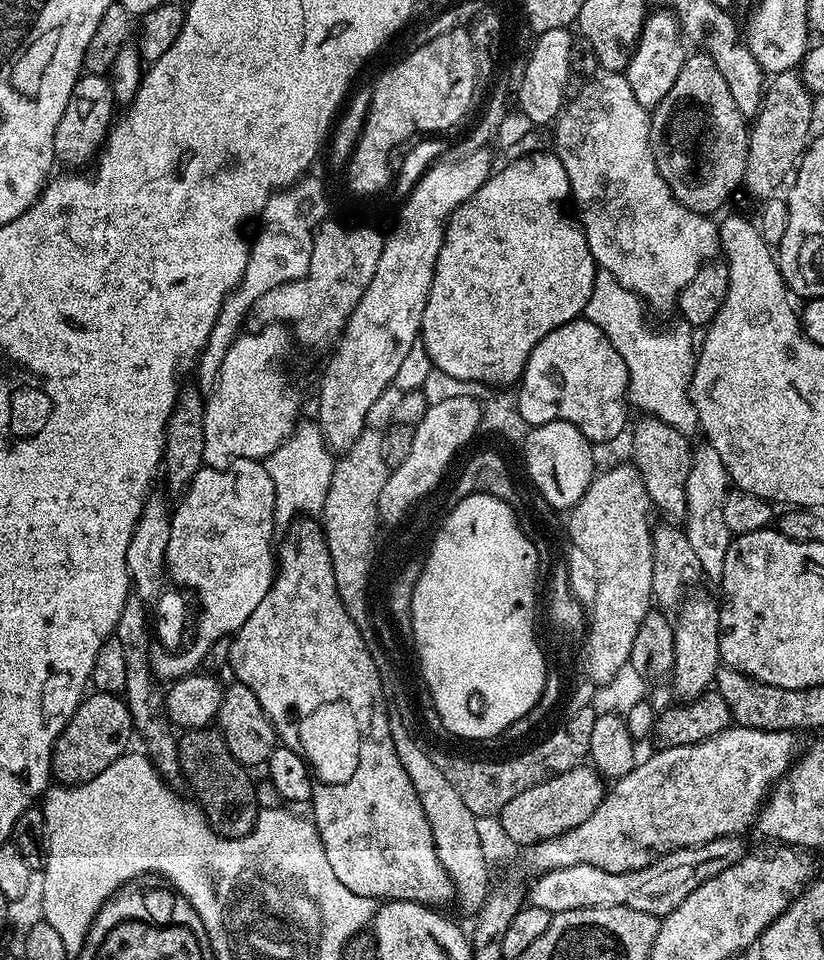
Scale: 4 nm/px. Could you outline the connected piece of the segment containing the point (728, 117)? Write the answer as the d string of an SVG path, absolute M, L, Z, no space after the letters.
M703 50L689 55L684 61L670 94L651 109L653 149L664 148L658 164L672 193L692 212L716 214L744 183L748 161L749 125L738 110L726 78L714 64L714 58Z

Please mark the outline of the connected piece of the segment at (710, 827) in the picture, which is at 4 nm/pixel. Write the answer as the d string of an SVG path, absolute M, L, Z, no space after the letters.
M733 726L697 744L659 749L650 761L637 763L630 774L615 781L605 791L598 810L594 810L582 826L574 826L574 830L566 830L566 834L527 845L523 849L524 860L536 874L562 866L598 866L598 870L629 872L653 864L659 856L674 850L702 846L723 836L740 836L751 824L753 827L757 823L770 790L797 759L801 748L796 740L799 739L794 732Z

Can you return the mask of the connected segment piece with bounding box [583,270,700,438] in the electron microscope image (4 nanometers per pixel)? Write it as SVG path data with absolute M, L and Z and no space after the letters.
M597 271L594 290L590 290L590 302L586 302L583 319L594 322L594 326L610 338L610 346L622 354L622 362L626 362L628 371L627 403L633 409L636 407L637 413L658 418L684 436L695 437L700 423L692 399L688 397L688 384L692 381L692 371L696 365L694 340L692 344L693 325L677 322L669 328L655 328L648 321L647 314L646 305L638 294L626 290L614 274Z

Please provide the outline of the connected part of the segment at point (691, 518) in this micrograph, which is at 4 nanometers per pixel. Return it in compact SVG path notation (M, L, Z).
M707 442L697 443L692 449L690 478L686 478L686 519L682 529L690 547L700 563L701 573L712 582L722 578L722 565L726 562L726 550L730 550L733 535L726 526L726 498L730 491L730 477L718 450Z

